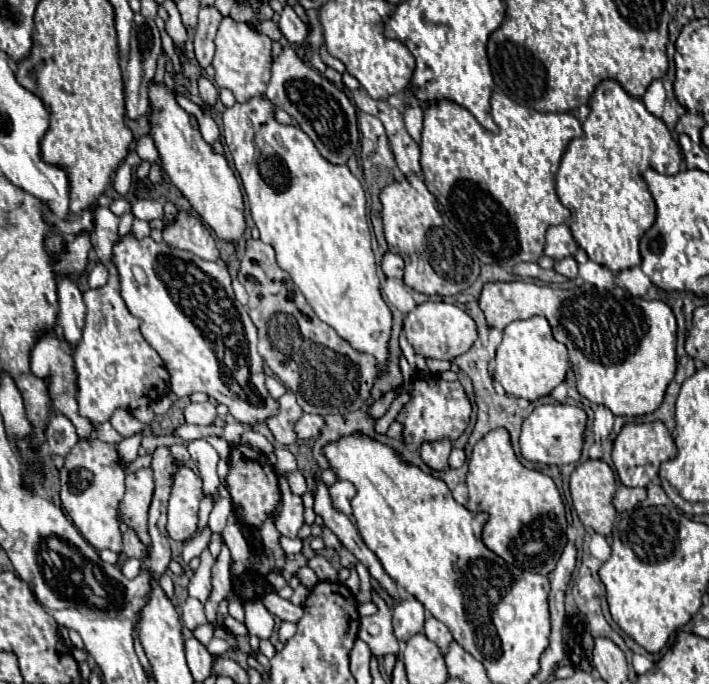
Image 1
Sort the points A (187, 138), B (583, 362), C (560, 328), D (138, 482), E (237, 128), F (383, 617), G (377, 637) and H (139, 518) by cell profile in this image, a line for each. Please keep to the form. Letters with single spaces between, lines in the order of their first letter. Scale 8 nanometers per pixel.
A
B C
D H
E
F G

